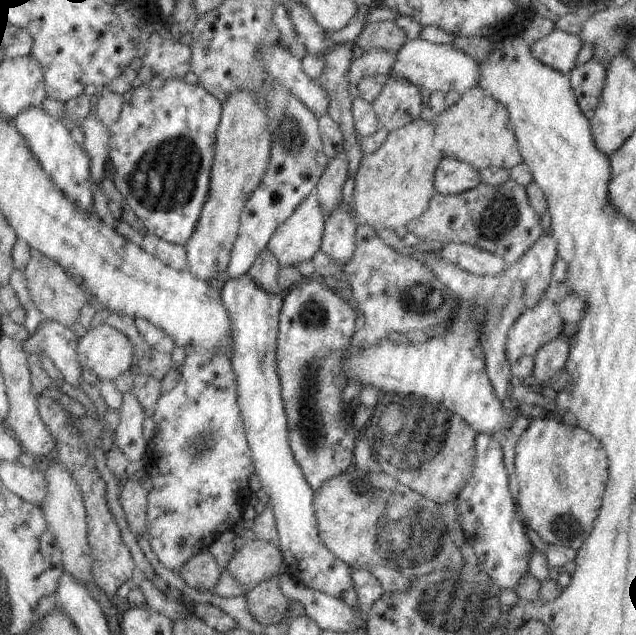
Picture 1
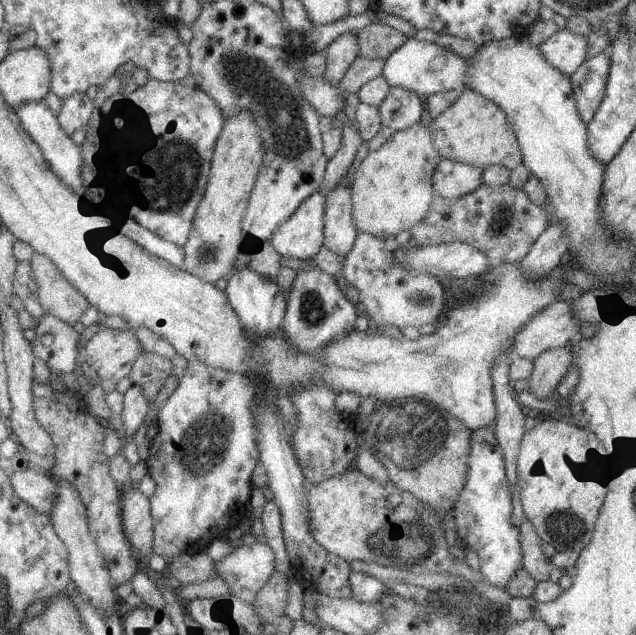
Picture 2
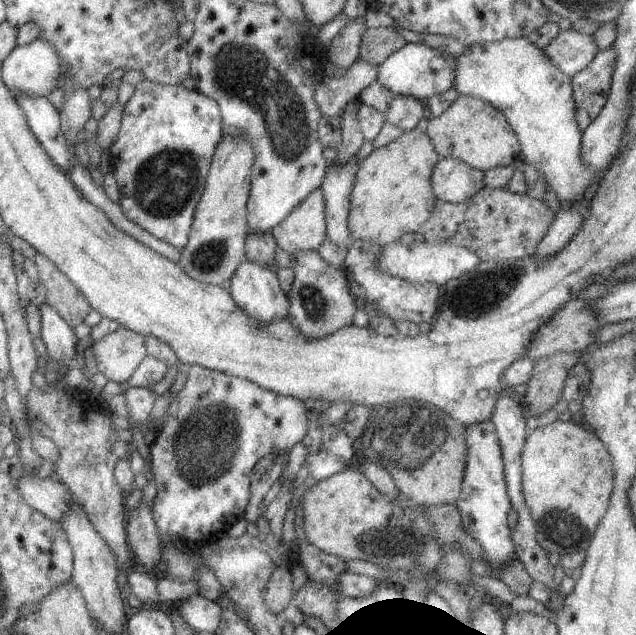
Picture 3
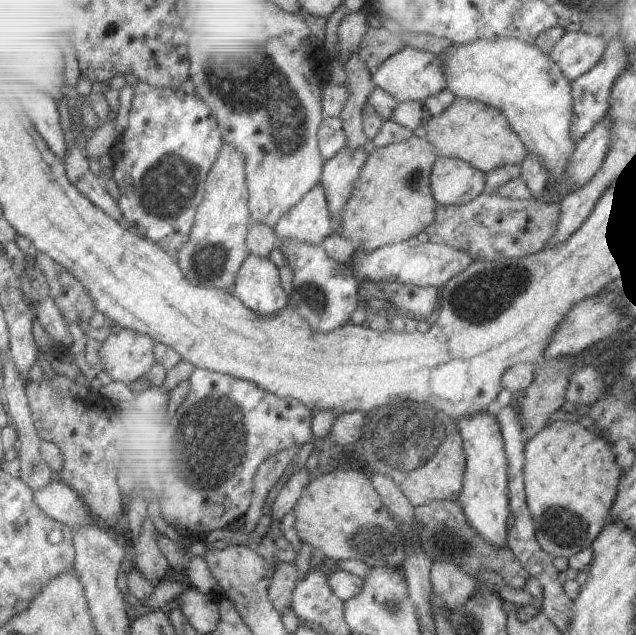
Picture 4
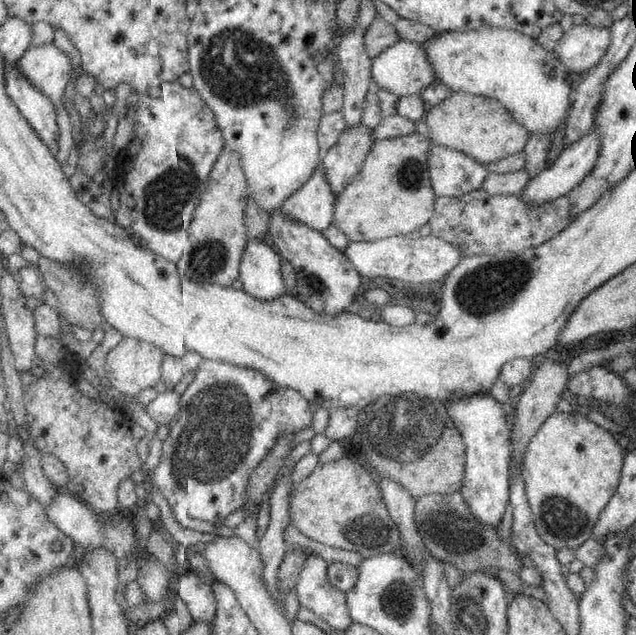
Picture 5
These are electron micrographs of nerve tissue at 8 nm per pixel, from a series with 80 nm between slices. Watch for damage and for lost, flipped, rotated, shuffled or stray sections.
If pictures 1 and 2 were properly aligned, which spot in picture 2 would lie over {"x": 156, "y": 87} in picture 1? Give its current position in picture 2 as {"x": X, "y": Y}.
{"x": 156, "y": 87}

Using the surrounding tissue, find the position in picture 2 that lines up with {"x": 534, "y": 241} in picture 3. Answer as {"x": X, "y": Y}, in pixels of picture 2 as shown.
{"x": 534, "y": 241}

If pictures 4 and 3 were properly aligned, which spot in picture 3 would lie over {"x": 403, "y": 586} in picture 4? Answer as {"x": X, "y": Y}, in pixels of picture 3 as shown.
{"x": 403, "y": 586}

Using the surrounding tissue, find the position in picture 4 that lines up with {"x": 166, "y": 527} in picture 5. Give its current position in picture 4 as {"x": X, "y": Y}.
{"x": 165, "y": 518}

